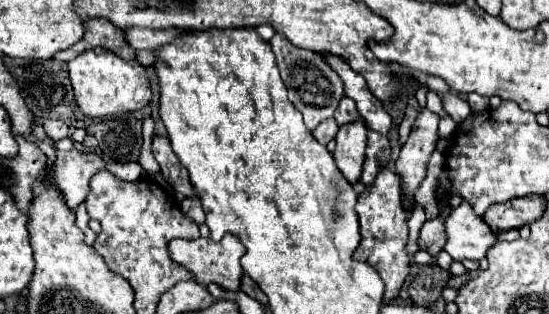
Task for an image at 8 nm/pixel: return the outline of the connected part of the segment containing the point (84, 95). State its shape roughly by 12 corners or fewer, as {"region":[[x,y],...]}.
{"region":[[103,48],[69,60],[77,106],[89,118],[141,110],[145,68]]}

